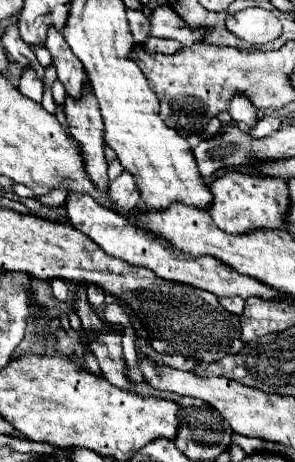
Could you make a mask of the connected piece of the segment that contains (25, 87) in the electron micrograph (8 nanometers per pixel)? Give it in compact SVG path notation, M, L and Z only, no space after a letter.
M25 66L21 80L19 80L19 92L35 102L41 102L43 98L43 82L39 80L37 72L33 66Z

